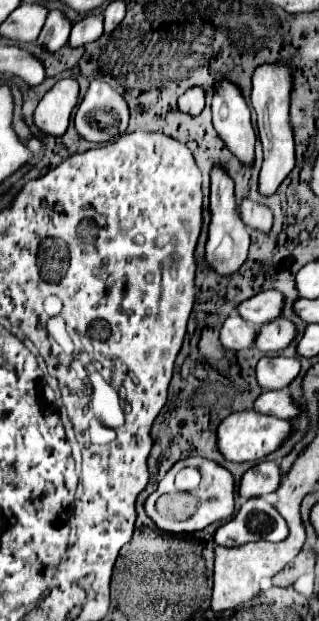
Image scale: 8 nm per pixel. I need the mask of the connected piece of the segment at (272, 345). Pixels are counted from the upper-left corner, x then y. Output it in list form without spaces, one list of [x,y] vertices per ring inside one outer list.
[[[276,318],[264,324],[256,336],[256,348],[262,352],[280,352],[288,348],[296,338],[296,324],[286,318]]]

